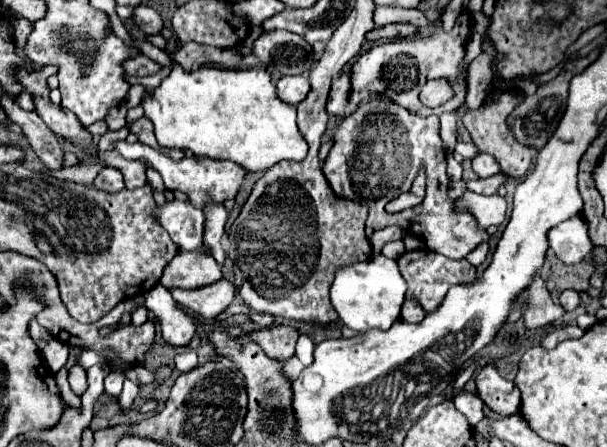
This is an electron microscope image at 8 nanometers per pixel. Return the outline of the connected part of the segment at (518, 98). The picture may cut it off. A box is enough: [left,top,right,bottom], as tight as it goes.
[463,89,537,179]

